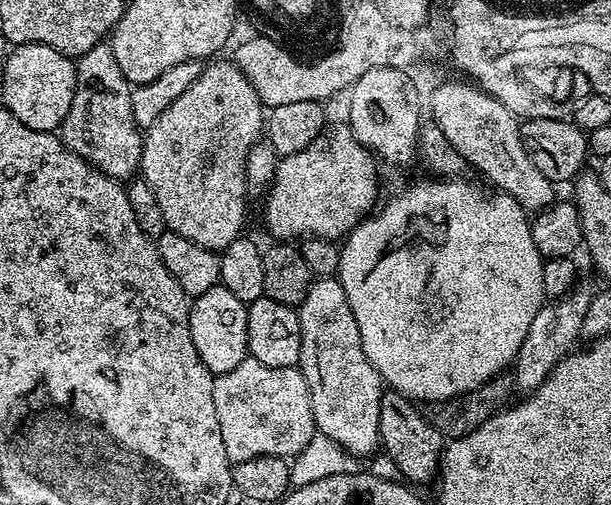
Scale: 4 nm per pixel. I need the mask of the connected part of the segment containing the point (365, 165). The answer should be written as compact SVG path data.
M349 125L333 126L316 136L308 148L300 148L300 152L279 161L262 210L266 230L274 237L271 239L342 240L375 209L379 201L378 182L374 179L375 155L354 139Z

